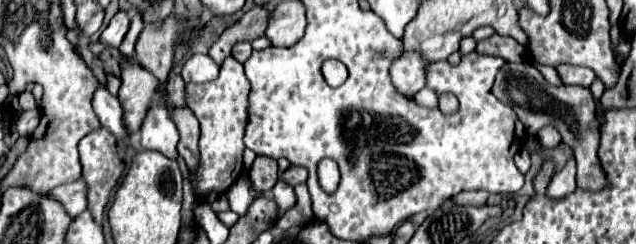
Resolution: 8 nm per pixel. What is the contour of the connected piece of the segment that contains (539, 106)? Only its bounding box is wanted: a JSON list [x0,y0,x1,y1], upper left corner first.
[493,62,607,192]

